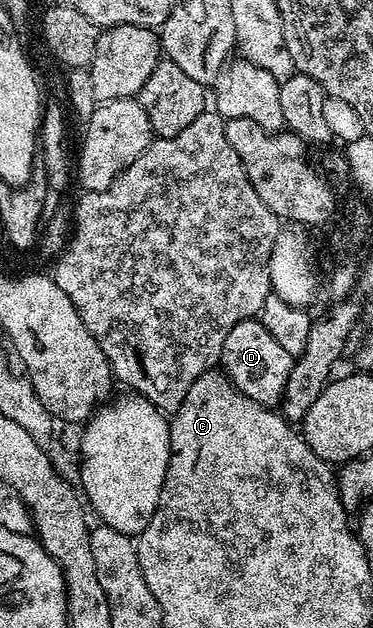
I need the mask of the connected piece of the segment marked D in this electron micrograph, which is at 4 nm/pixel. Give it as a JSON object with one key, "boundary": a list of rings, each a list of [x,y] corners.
{"boundary":[[[258,320],[233,326],[222,344],[220,367],[222,366],[221,373],[225,381],[243,399],[262,408],[274,408],[270,406],[276,405],[277,402],[279,405],[283,401],[291,365],[292,356],[280,348],[270,330]]]}

